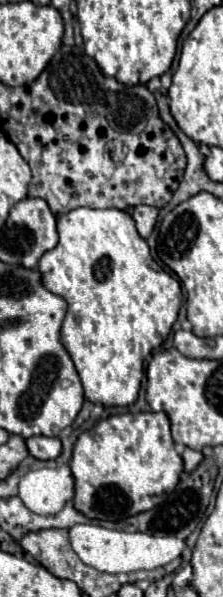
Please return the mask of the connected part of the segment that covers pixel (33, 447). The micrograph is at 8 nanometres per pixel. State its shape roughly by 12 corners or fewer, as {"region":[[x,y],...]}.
{"region":[[31,436],[27,450],[37,460],[55,460],[59,438]]}

